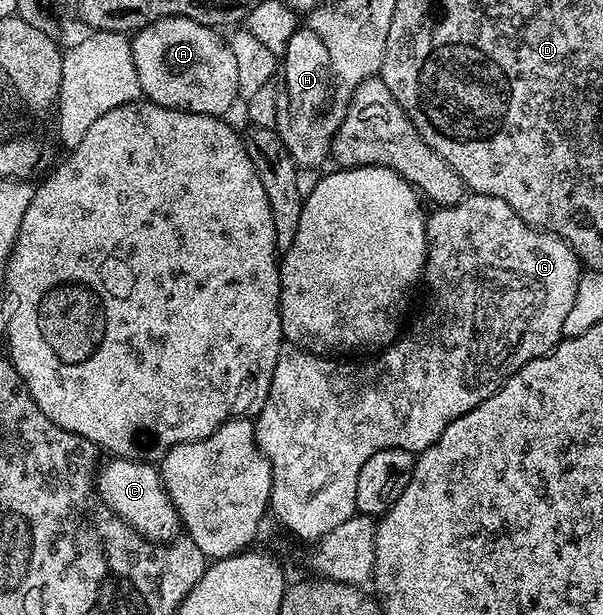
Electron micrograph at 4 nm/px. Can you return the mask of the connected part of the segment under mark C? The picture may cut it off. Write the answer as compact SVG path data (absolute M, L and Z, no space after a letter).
M111 456L106 460L108 462L104 466L102 463L98 467L95 480L99 499L144 538L160 544L172 541L180 533L181 523L175 505L163 487L158 469L150 462L134 462L128 458Z

